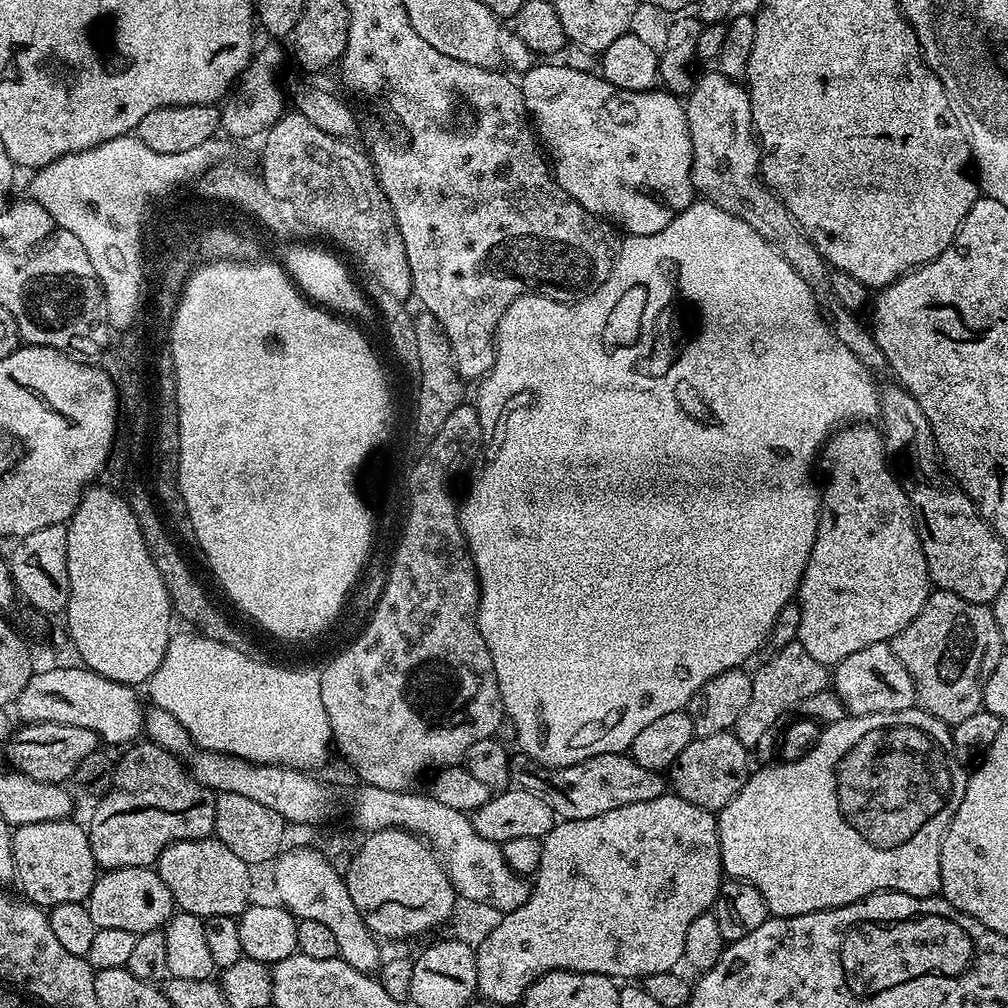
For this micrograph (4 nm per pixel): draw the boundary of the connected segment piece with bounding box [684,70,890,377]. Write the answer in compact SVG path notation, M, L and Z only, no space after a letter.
M711 70L704 77L699 77L698 82L693 83L691 92L686 97L684 104L684 113L688 119L688 129L690 130L690 142L692 143L692 186L693 189L703 199L709 200L714 206L726 210L726 214L734 214L734 218L742 218L750 230L755 230L774 246L794 266L794 274L810 286L810 294L814 294L814 302L819 316L830 330L842 342L844 346L866 368L869 372L877 377L889 373L886 356L882 353L881 347L878 346L877 340L872 336L871 331L858 322L859 317L842 306L834 295L834 290L830 290L830 278L828 277L830 268L824 263L823 258L818 254L814 242L808 240L808 235L798 226L798 222L786 210L786 206L779 200L776 193L764 183L760 177L760 153L757 137L754 135L754 125L752 123L752 99L748 97L747 87L741 81L731 80L723 76L719 70Z

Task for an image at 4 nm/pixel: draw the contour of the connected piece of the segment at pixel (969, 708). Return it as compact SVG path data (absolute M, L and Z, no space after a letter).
M939 590L929 591L928 600L918 618L914 618L914 622L910 622L910 626L906 626L906 630L898 633L890 643L898 662L906 666L906 674L910 674L914 682L918 707L949 726L981 711L986 678L990 678L990 670L998 666L998 658L1006 652L1006 642L998 630L996 613L989 605L966 602L966 598L958 598L958 594Z

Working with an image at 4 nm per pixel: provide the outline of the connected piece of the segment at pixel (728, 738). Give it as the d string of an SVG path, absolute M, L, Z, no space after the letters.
M731 730L710 734L709 736L695 737L682 754L678 754L676 763L670 769L670 784L674 787L675 795L682 797L686 802L694 802L694 806L702 806L707 812L716 814L726 806L742 790L748 780L749 749L738 742L738 738Z

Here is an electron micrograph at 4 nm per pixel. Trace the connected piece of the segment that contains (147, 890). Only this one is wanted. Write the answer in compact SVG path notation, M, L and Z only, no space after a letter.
M152 866L113 868L97 875L88 895L86 907L96 929L130 930L137 934L163 929L177 911L166 882L162 882L162 878Z

